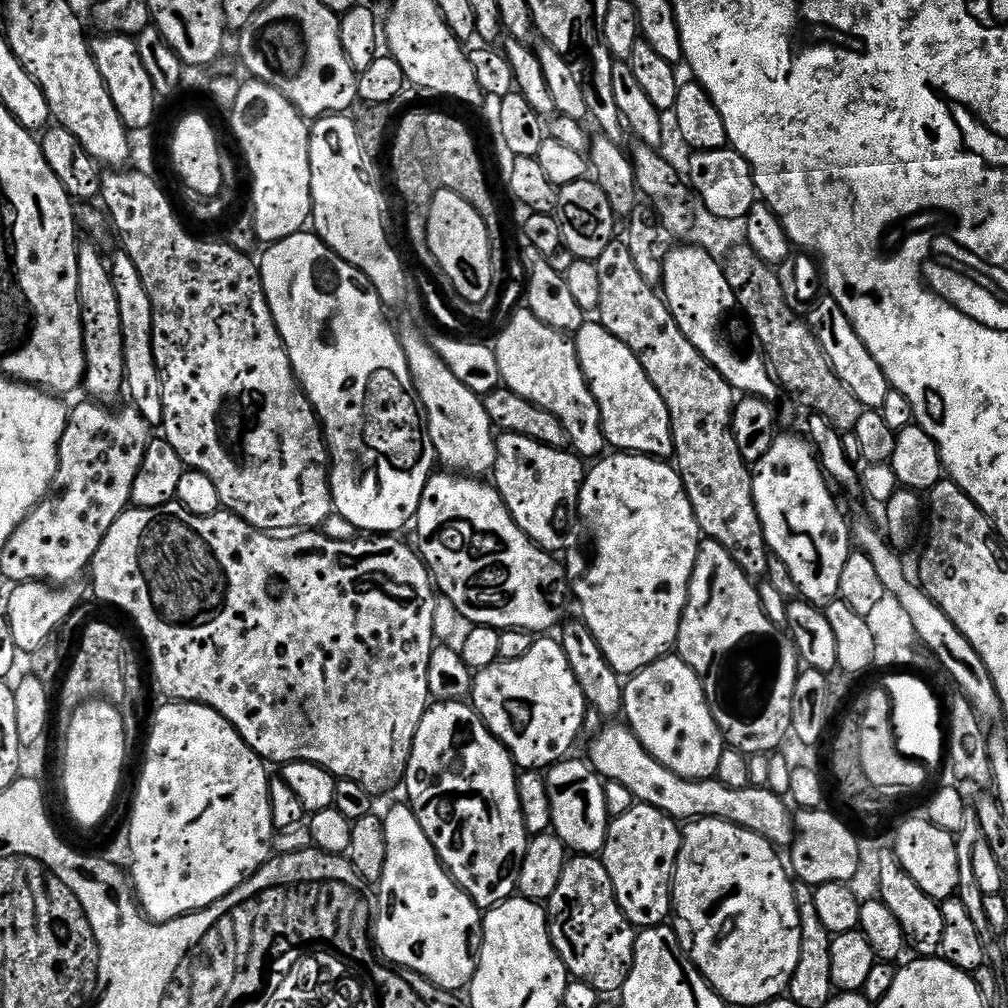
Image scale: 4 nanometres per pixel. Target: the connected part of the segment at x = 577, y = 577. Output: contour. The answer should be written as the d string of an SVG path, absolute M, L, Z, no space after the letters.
M611 454L597 459L596 464L587 469L584 477L584 484L580 487L580 510L579 515L584 516L592 523L592 532L596 535L596 553L592 556L592 565L584 572L584 560L580 556L572 556L566 560L566 576L570 581L571 595L580 603L579 615L585 626L589 628L590 634L596 639L598 646L601 647L602 654L605 655L606 662L617 672L621 678L633 676L638 670L650 666L656 660L661 660L663 656L669 655L673 651L678 630L682 622L684 607L688 601L688 587L690 578L694 574L696 559L700 553L702 543L702 533L698 522L694 518L694 510L690 506L690 498L684 489L684 483L679 472L671 463L665 462L660 458L642 456L639 454Z

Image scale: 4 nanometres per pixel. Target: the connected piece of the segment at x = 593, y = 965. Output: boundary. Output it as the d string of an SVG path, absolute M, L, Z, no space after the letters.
M573 855L562 870L562 878L554 889L554 894L546 902L548 929L552 935L552 944L575 979L586 982L596 992L619 993L632 969L637 929L633 928L624 911L618 906L610 874L606 874L603 859L596 856Z

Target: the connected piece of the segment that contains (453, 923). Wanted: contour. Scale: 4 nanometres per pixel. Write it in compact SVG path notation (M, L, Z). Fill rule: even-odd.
M400 802L396 804L388 813L383 813L384 833L386 834L386 870L382 870L382 878L378 885L380 891L380 912L374 916L374 944L378 949L379 955L387 960L393 966L409 968L417 977L422 977L427 983L438 986L442 990L453 994L459 993L461 990L467 989L471 984L474 974L476 973L476 961L480 958L480 947L482 946L482 934L484 933L484 918L481 909L477 908L475 902L456 885L456 880L449 874L444 863L440 861L440 855L434 850L434 846L430 842L430 838L426 838L426 830L422 830L422 826L418 822L418 818L408 807L407 803Z

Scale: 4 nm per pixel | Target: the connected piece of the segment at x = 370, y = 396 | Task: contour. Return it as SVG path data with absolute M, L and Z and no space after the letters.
M305 230L290 234L290 238L277 240L263 249L264 253L258 256L258 265L261 274L262 286L265 287L265 296L268 299L270 312L277 324L278 334L288 351L292 363L292 373L295 374L299 387L306 393L312 408L321 422L324 438L328 446L330 457L330 479L332 482L332 507L335 512L342 514L346 522L350 522L364 534L396 534L399 528L404 528L416 519L416 511L422 502L422 490L426 490L426 482L434 474L437 467L436 451L432 448L432 439L428 436L425 417L422 415L420 401L416 398L416 387L410 374L410 366L406 362L406 354L400 345L397 329L392 329L388 321L389 313L386 305L380 301L380 296L372 284L350 262L346 262L334 250L330 250L315 231Z

